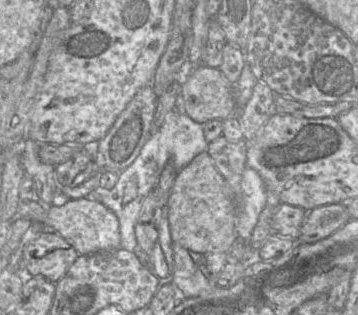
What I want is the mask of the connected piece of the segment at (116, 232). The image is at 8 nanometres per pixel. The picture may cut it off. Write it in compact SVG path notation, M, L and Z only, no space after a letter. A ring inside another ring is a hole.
M92 198L70 199L61 207L38 201L21 200L17 216L39 222L55 229L55 232L65 238L79 255L120 249L121 237L117 216L102 203Z

